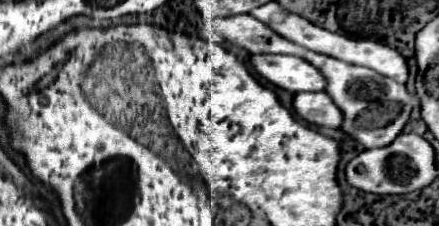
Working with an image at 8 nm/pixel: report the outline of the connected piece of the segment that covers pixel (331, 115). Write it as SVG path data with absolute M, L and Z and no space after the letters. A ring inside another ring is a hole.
M299 92L293 98L295 112L317 126L339 128L343 124L343 112L335 106L327 92Z

